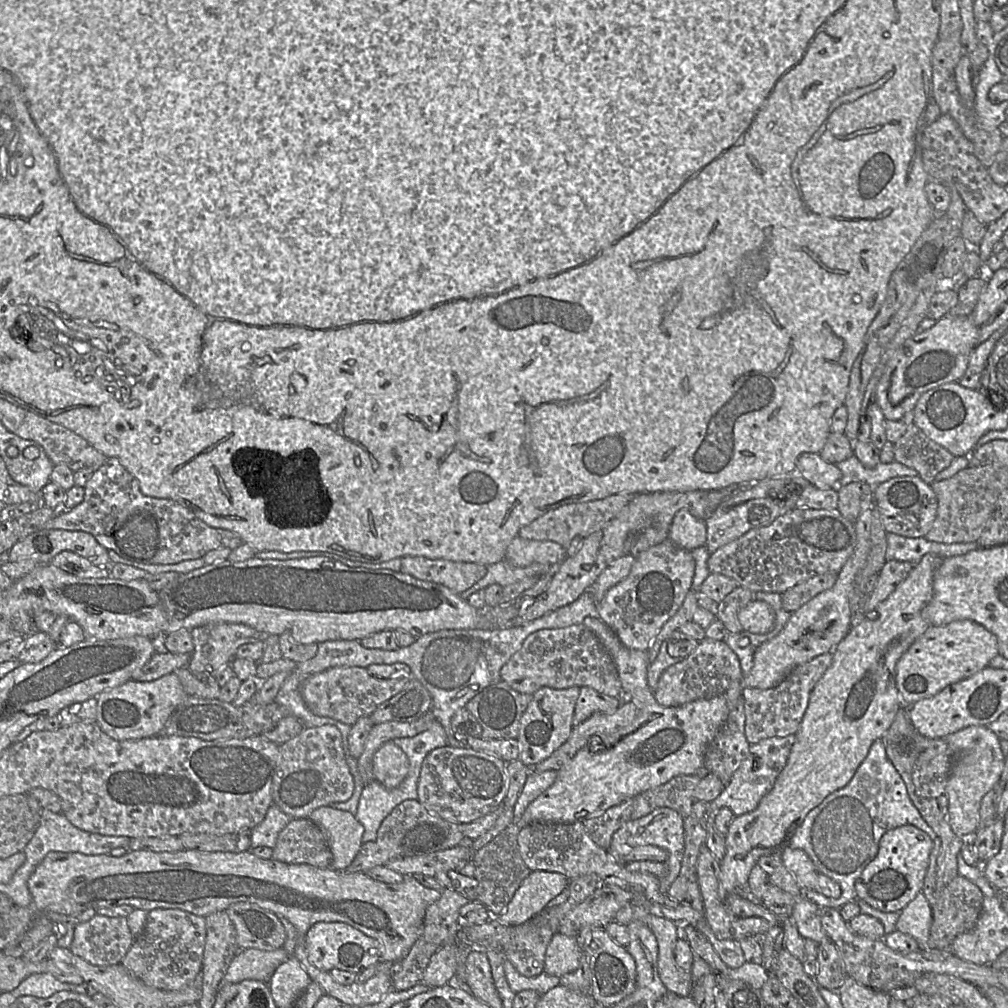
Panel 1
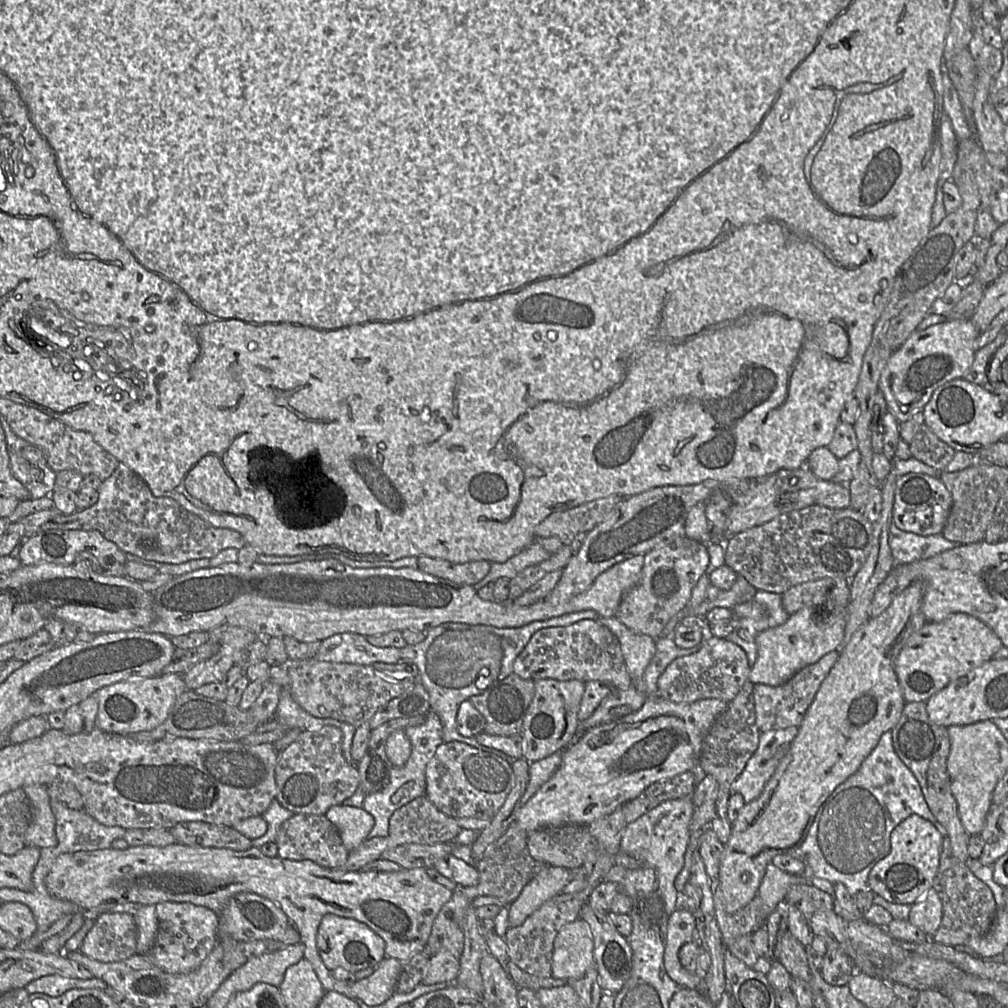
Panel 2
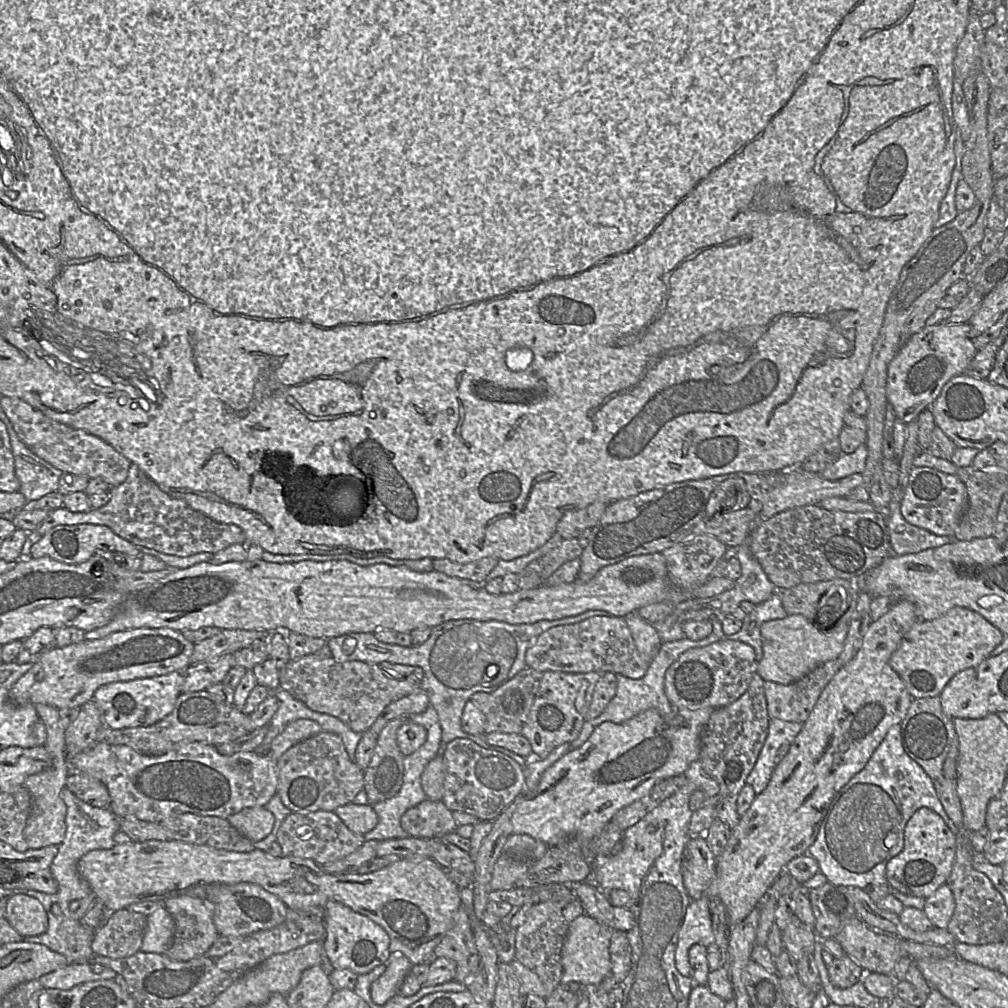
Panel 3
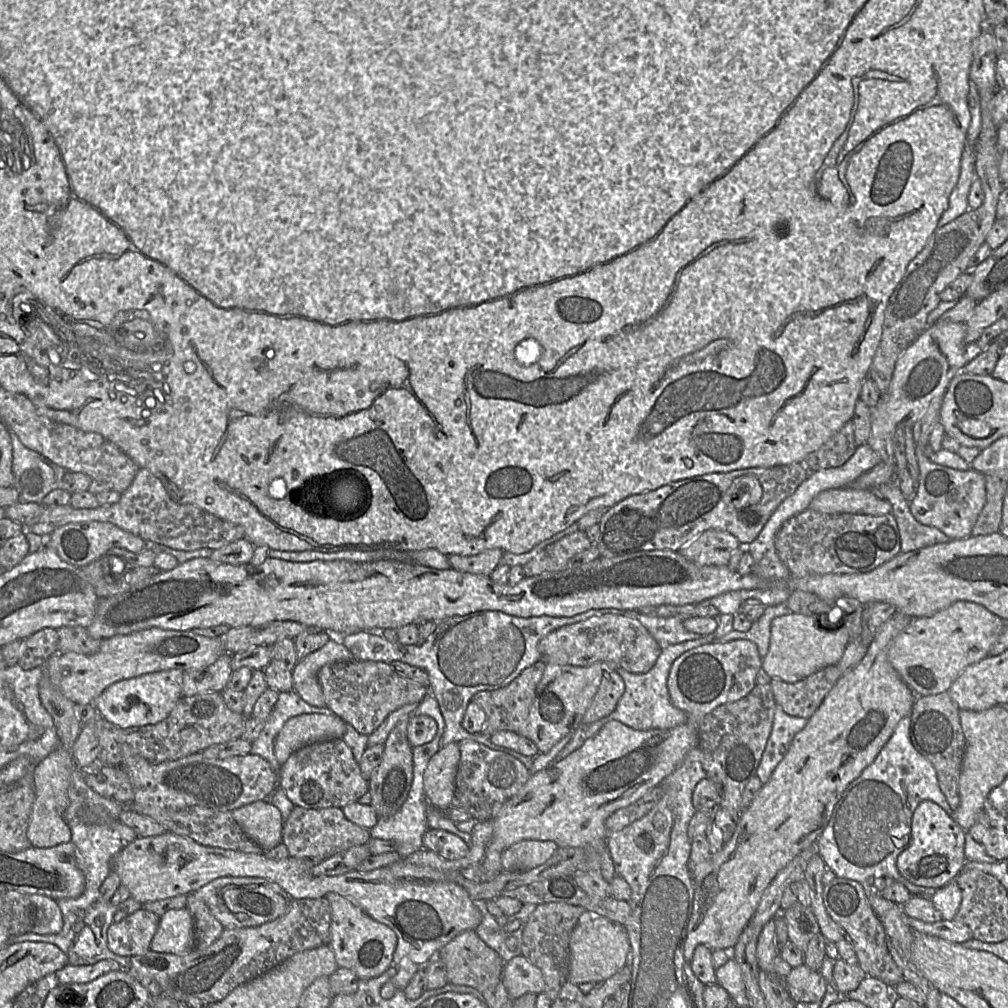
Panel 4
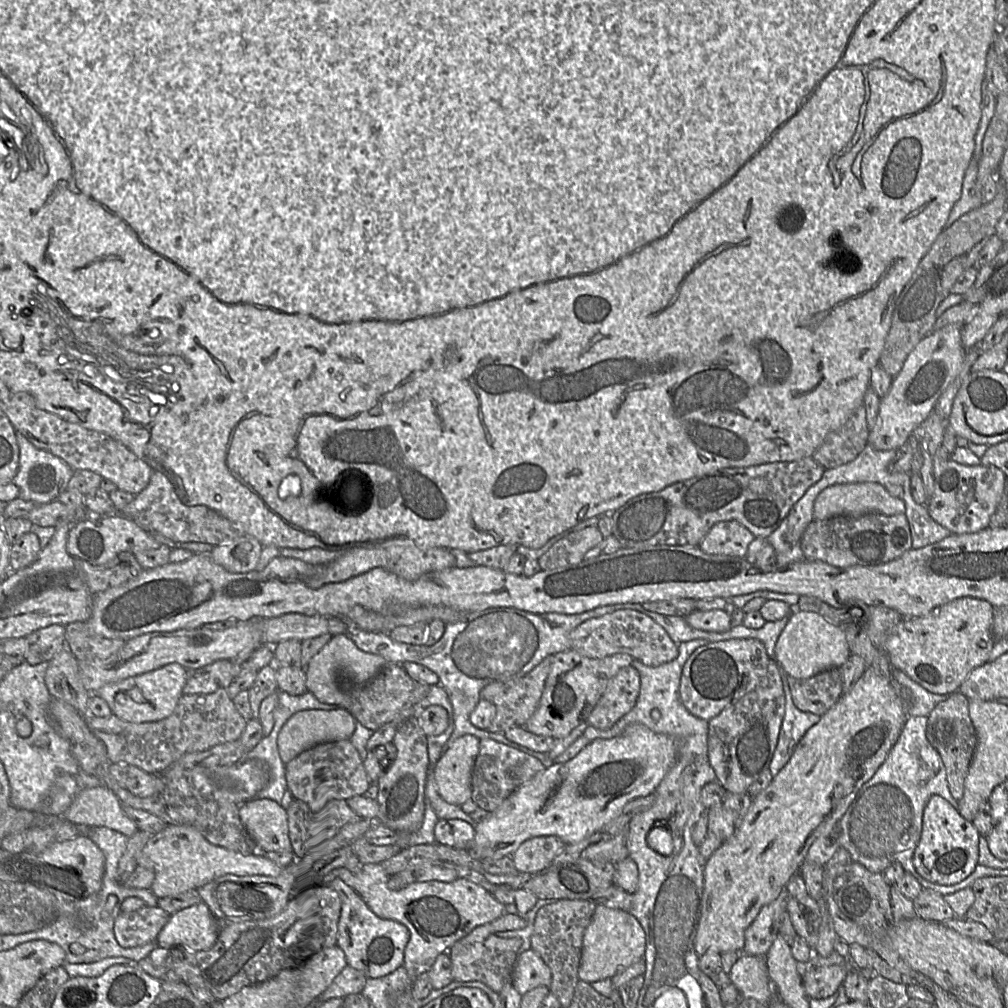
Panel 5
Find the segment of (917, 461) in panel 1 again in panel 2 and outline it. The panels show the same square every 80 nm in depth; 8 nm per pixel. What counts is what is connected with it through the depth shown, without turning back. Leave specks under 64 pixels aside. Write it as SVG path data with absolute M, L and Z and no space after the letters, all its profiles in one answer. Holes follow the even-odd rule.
M922 412L914 414L907 422L912 422L912 439L906 442L911 457L928 466L944 472L955 455L955 450L940 440L926 425Z

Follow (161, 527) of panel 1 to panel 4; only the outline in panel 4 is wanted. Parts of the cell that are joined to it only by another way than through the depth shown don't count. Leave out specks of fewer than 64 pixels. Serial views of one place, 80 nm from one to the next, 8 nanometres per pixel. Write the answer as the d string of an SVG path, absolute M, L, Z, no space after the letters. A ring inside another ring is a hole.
M139 468L132 484L121 493L117 503L100 505L94 509L75 509L69 504L46 506L38 521L25 529L41 536L49 536L56 528L68 523L91 521L110 522L141 537L148 544L181 551L204 548L216 550L245 538L244 529L240 525L222 520L190 504L174 501L161 480L145 468Z

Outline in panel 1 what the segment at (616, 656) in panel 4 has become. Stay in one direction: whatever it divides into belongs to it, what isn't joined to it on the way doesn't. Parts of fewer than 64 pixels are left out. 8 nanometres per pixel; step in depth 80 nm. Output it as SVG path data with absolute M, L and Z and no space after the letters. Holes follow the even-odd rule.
M583 624L565 628L541 629L527 636L521 648L515 652L500 670L501 681L513 690L533 695L542 687L565 689L572 686L588 686L594 690L617 697L623 701L623 689L616 665L595 634Z

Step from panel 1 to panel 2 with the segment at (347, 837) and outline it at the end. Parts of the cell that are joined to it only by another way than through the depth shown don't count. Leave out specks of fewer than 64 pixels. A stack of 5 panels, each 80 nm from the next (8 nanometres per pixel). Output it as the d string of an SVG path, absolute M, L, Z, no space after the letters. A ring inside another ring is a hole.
M335 805L325 816L339 830L344 847L348 852L356 850L374 826L374 817L362 807Z

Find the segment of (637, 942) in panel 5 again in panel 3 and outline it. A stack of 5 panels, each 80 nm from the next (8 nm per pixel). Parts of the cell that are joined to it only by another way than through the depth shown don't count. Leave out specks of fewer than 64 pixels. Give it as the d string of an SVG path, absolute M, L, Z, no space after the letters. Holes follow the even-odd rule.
M586 914L572 921L562 948L563 975L561 984L581 983L583 985L598 985L610 975L609 945L612 930L615 929L602 926Z

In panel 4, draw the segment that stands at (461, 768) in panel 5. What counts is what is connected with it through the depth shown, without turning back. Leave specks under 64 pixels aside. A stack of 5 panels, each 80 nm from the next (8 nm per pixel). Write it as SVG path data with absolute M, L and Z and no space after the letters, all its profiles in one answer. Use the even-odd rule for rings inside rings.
M458 743L447 745L432 756L423 774L424 793L430 805L447 811L455 795L455 779L460 760Z

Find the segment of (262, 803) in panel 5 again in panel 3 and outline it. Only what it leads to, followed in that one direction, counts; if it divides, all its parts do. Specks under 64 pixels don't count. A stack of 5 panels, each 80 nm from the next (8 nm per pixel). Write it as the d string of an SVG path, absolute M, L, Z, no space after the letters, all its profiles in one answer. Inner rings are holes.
M266 807L246 808L228 817L230 824L252 842L268 836L275 817Z

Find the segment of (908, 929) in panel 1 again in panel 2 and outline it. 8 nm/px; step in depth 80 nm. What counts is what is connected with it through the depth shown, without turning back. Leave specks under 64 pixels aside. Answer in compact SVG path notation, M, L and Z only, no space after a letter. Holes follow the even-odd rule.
M931 888L922 898L911 905L908 921L932 936L942 919L942 902L937 891Z

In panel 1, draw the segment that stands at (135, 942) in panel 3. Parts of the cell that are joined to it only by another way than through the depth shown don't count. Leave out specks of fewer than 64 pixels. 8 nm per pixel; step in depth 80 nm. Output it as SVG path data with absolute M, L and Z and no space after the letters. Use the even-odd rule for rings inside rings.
M95 915L88 922L77 923L73 929L73 941L69 950L76 956L96 966L119 964L134 941L126 917Z

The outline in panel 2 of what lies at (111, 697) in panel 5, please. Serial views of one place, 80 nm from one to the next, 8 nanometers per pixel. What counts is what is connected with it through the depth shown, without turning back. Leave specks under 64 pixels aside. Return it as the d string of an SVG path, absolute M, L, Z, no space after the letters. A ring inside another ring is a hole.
M176 673L121 681L105 686L92 695L98 701L96 725L107 733L122 736L152 730L167 719L177 699L186 690L182 675Z

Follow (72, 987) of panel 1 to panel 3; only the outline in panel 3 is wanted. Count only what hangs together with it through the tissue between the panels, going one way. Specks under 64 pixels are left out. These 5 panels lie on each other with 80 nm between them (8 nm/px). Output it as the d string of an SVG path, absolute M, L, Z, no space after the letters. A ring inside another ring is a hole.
M94 963L68 964L67 966L40 976L37 980L43 988L68 990L76 985L101 979L115 979L116 973L105 967L97 974L92 971Z

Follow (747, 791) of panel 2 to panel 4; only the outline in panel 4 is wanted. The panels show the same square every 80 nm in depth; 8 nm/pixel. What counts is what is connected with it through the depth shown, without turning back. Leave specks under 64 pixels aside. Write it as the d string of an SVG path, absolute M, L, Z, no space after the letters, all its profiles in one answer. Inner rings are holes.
M776 706L772 730L763 751L756 776L766 784L773 771L786 755L794 736L807 724L808 719L786 714Z

